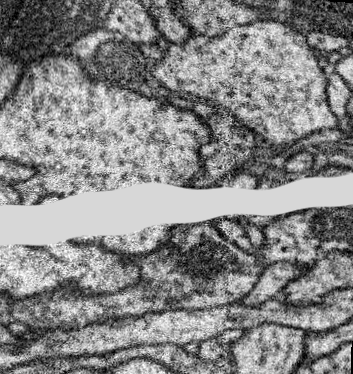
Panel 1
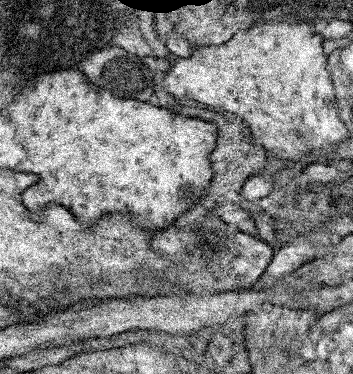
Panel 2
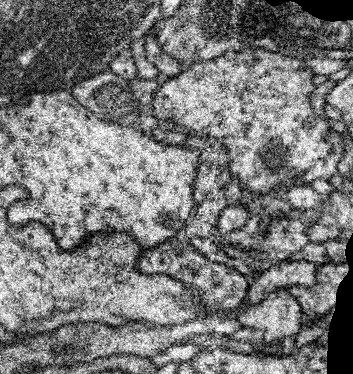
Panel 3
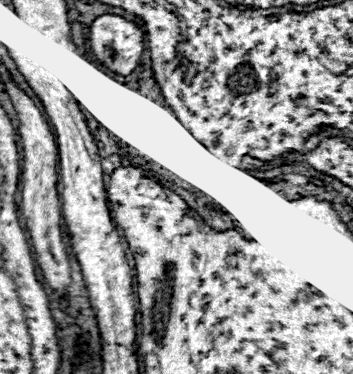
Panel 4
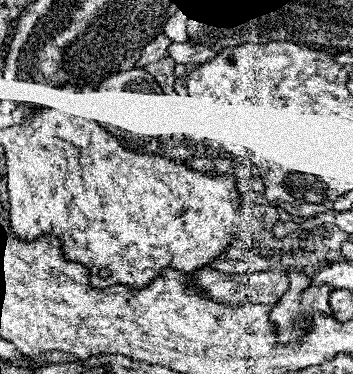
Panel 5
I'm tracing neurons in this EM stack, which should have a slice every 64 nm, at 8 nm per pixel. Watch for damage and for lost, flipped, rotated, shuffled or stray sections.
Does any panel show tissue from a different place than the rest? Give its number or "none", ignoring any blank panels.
4

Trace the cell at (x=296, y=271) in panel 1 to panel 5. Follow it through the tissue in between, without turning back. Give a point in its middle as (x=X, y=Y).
(x=341, y=276)

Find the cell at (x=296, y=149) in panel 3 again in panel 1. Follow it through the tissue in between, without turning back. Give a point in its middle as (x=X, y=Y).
(x=261, y=72)

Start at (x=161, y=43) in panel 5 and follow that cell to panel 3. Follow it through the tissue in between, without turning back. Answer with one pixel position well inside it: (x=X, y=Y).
(x=123, y=66)

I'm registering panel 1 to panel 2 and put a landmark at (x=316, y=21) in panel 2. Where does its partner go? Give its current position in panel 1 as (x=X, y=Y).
(x=312, y=36)

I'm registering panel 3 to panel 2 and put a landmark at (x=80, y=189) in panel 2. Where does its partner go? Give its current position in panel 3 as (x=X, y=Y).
(x=63, y=207)

